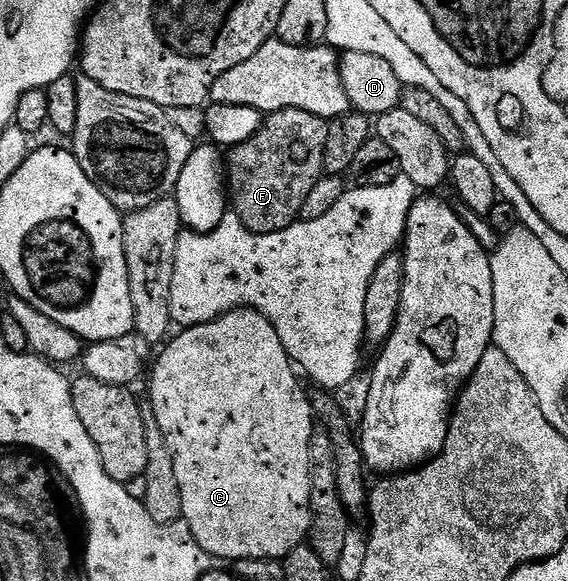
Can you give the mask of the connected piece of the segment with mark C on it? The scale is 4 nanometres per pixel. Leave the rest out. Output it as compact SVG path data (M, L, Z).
M238 308L235 312L227 312L213 322L182 329L178 334L180 336L172 335L166 341L167 349L160 354L159 361L157 356L150 369L149 406L157 418L157 426L161 426L161 434L169 446L169 454L173 454L173 471L177 473L177 486L181 486L182 523L189 526L197 546L201 546L201 550L208 552L216 561L234 562L245 558L282 560L311 535L309 446L311 435L317 430L317 421L311 411L308 389L305 390L299 385L299 380L295 377L296 365L289 358L285 346L281 346L281 338L277 338L277 330L273 330L273 322L269 322L267 316L254 312L251 308Z

